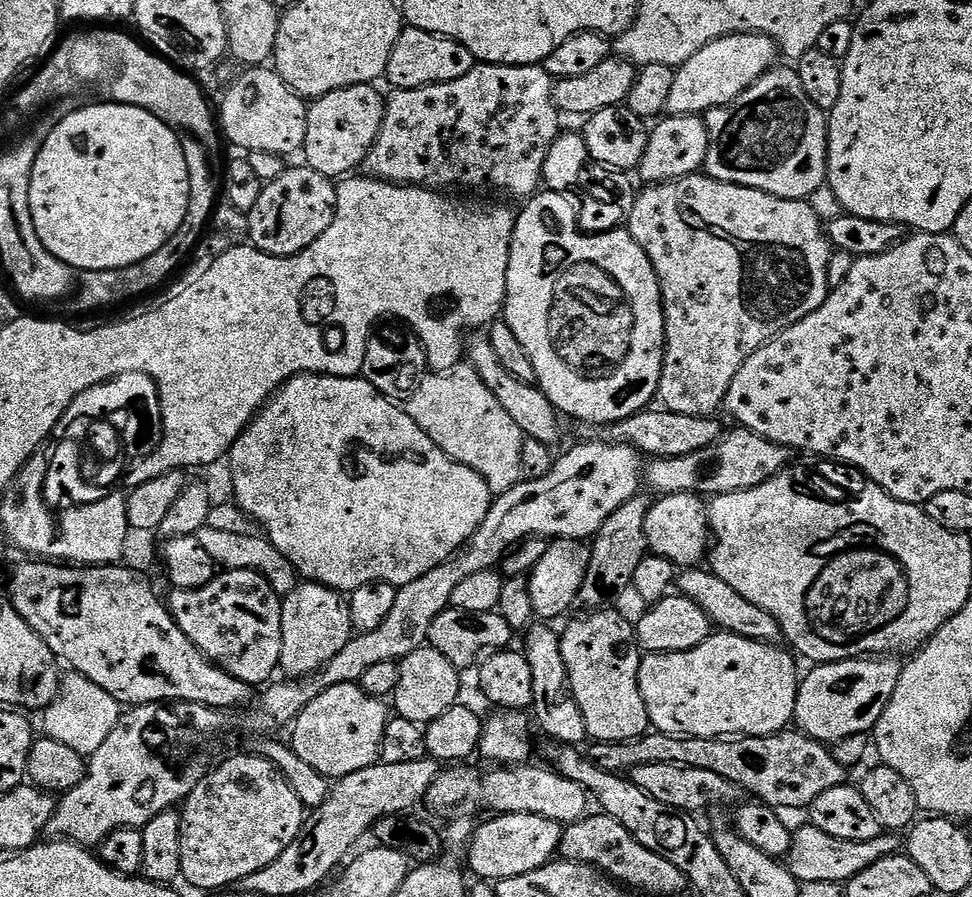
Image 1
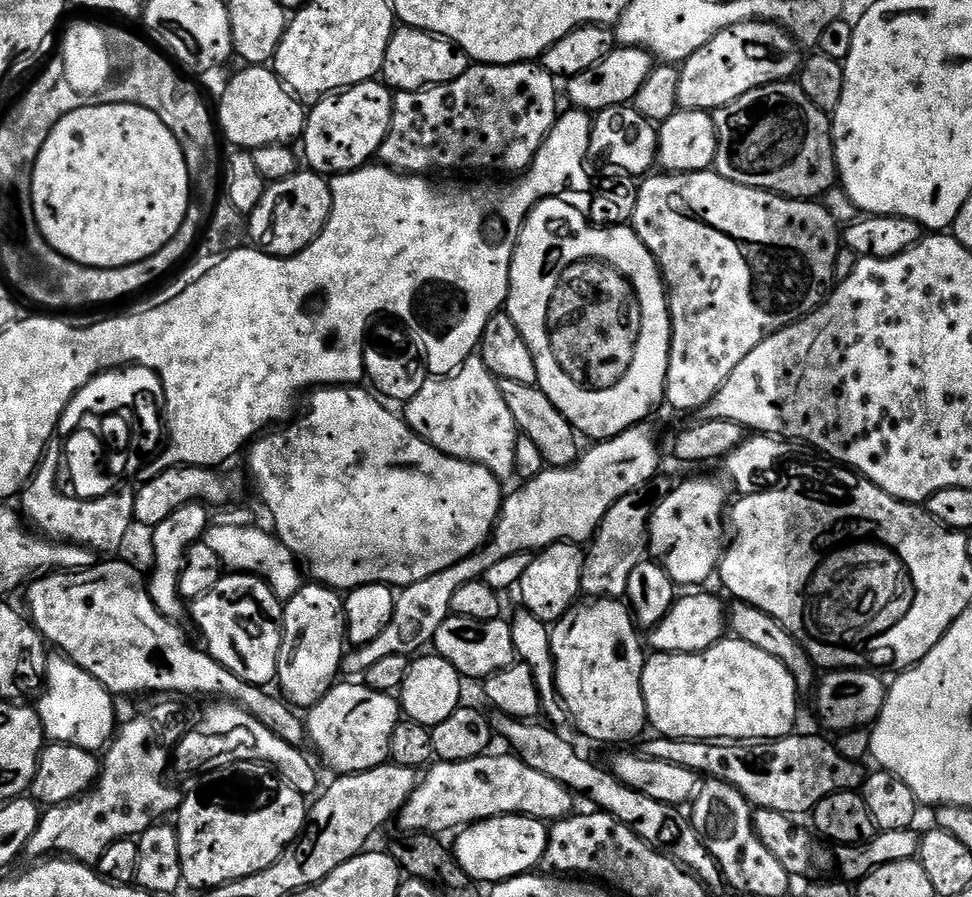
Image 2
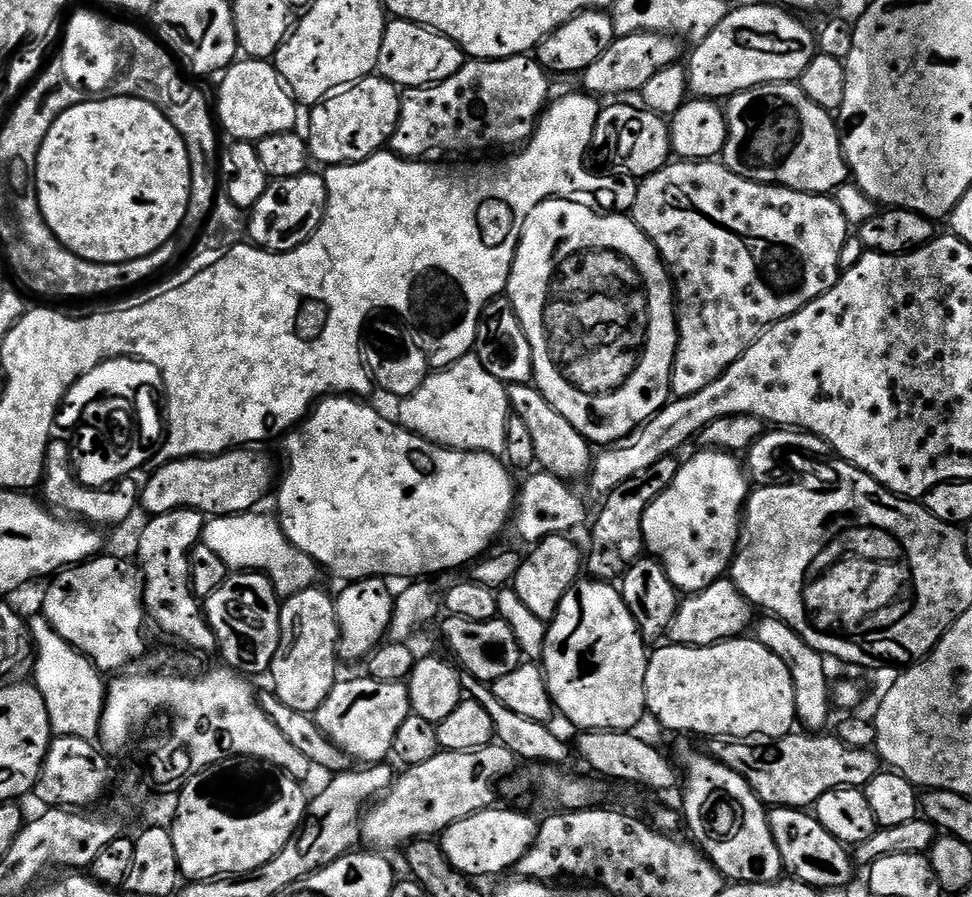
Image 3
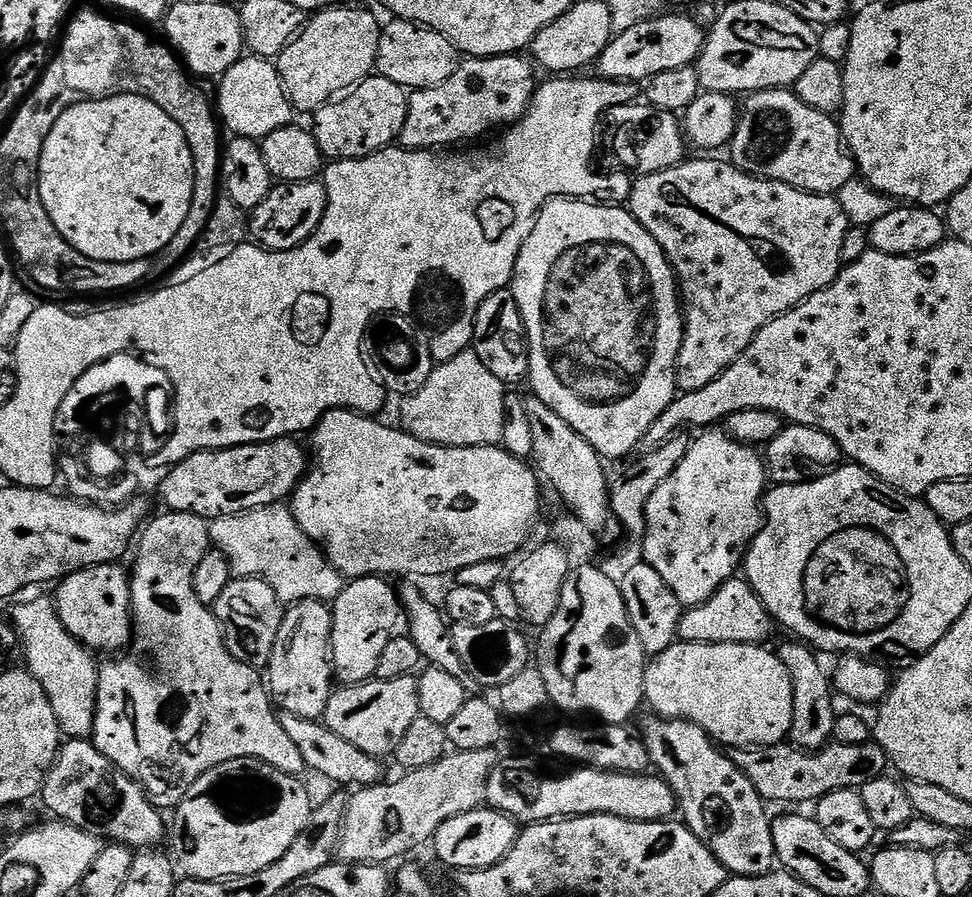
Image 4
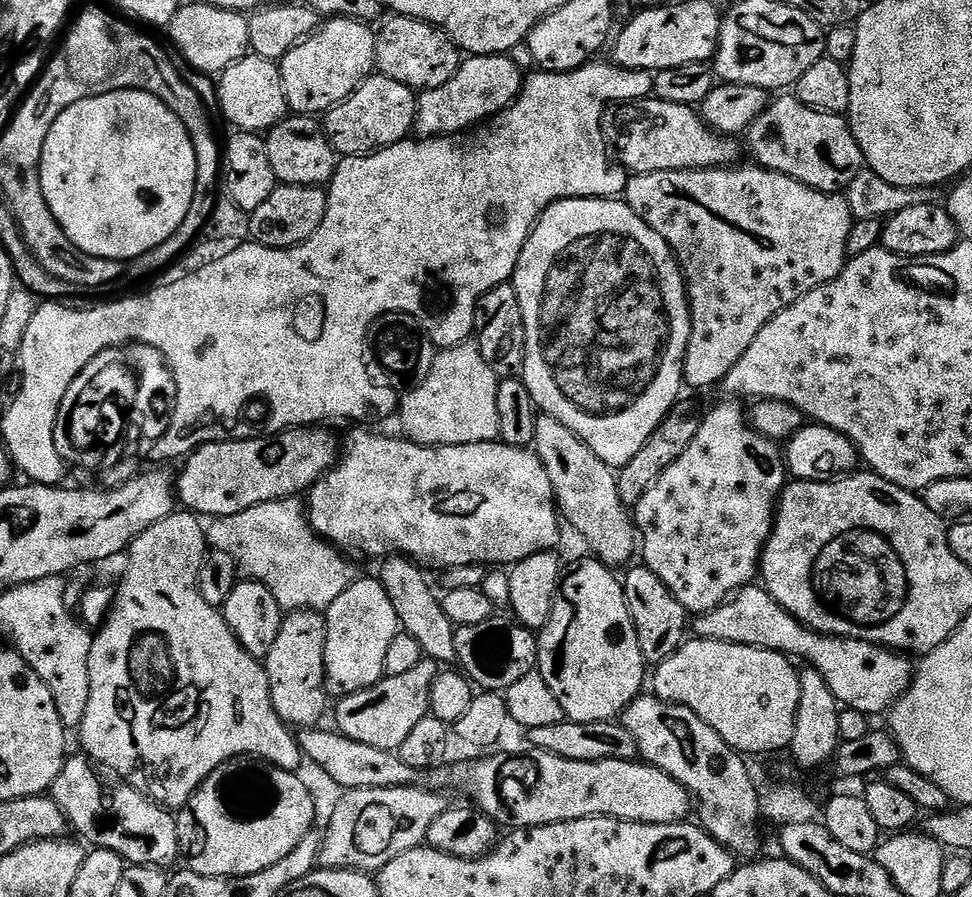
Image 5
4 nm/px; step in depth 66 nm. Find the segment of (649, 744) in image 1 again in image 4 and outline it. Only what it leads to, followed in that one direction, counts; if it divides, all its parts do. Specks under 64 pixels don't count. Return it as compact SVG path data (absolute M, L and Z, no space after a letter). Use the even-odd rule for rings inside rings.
M785 742L761 748L734 748L730 755L765 801L781 800L784 804L804 804L807 800L815 802L843 788L859 790L866 786L866 782L874 782L874 778L885 775L890 768L886 750L875 742L858 746L832 742L819 752L806 752Z

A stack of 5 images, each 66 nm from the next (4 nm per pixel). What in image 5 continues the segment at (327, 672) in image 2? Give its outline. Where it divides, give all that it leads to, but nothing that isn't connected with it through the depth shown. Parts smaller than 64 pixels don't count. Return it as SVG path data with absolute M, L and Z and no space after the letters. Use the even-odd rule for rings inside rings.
M290 612L281 619L278 638L274 638L274 646L270 646L270 654L263 661L270 682L270 702L280 721L293 729L315 728L323 721L324 711L329 711L330 697L324 687L325 642L321 613Z

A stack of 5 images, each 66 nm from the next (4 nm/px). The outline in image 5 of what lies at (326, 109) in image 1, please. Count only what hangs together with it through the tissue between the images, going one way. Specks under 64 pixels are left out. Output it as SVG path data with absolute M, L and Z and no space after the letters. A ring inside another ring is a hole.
M373 74L361 82L354 94L347 96L323 117L324 137L341 157L362 156L379 148L400 144L413 135L417 99L417 93L402 82Z

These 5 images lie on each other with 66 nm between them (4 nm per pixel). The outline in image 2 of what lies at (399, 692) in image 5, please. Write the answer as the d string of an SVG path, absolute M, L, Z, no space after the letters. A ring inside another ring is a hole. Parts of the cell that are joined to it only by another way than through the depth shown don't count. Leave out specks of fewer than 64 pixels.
M337 682L332 688L306 712L306 736L316 747L318 755L324 759L328 768L333 768L333 773L347 774L349 772L365 772L374 770L378 766L389 763L388 747L394 730L402 719L402 709L399 699L395 695L379 692L368 687L363 682Z

